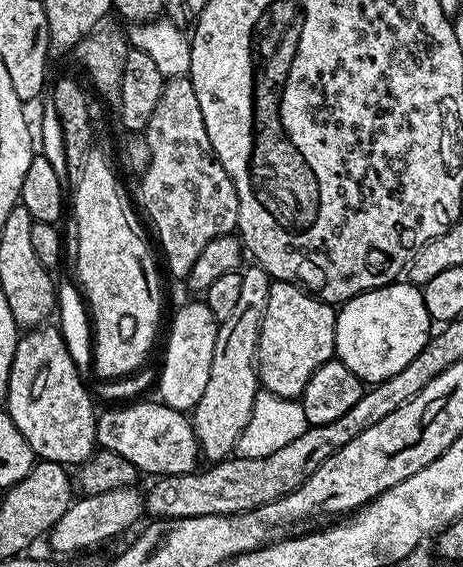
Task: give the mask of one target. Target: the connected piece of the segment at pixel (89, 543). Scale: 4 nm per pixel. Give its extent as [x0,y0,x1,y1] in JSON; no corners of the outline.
[49,486,145,551]

